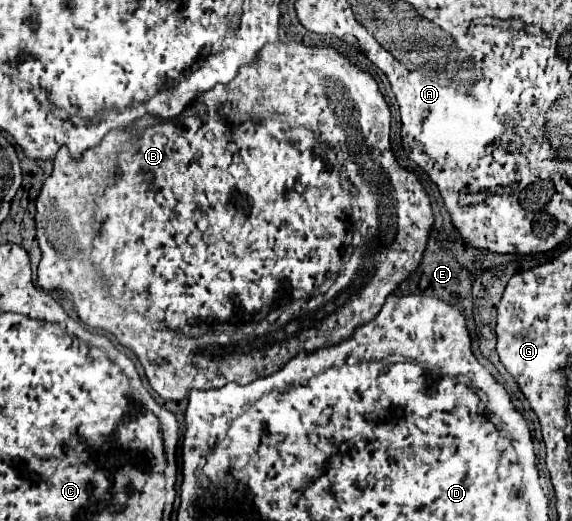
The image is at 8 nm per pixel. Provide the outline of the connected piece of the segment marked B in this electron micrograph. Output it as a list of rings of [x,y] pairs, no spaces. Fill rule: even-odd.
[[[277,41],[265,45],[255,65],[239,69],[239,75],[229,83],[219,85],[219,107],[195,115],[191,107],[175,119],[155,119],[143,115],[131,123],[131,135],[111,151],[119,159],[119,175],[107,187],[107,167],[103,167],[101,143],[87,149],[81,159],[71,159],[69,149],[61,147],[53,159],[53,171],[43,181],[41,193],[35,197],[35,225],[41,247],[39,285],[47,291],[59,289],[69,295],[79,319],[99,331],[115,335],[115,339],[131,349],[145,369],[145,377],[153,391],[163,399],[181,401],[191,389],[215,389],[229,381],[247,385],[259,377],[267,377],[289,363],[299,351],[315,351],[329,347],[353,333],[355,327],[375,317],[387,295],[419,267],[429,233],[433,229],[433,209],[429,195],[413,171],[403,169],[391,151],[389,107],[375,79],[351,65],[333,47],[307,47],[297,41]],[[231,319],[235,319],[235,359],[231,359]]]

